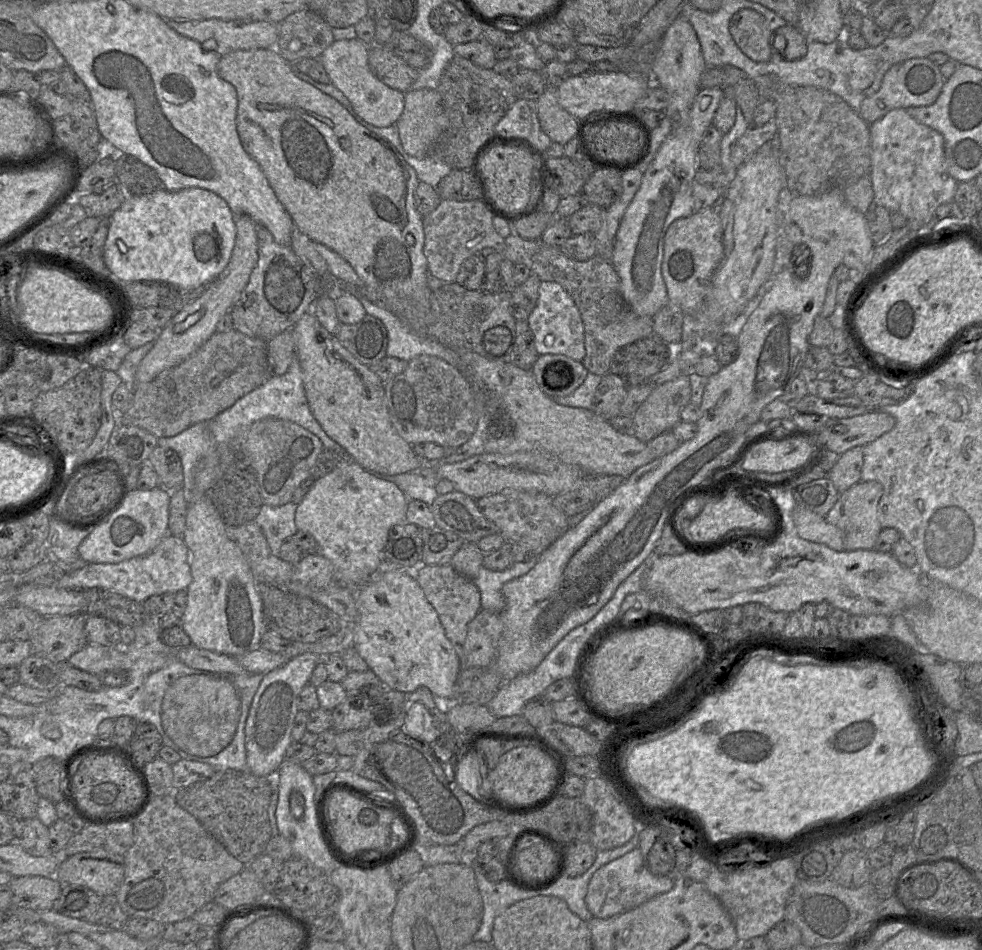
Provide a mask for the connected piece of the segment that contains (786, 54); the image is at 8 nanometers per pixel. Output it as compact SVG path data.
M787 24L771 32L769 45L772 56L795 61L806 55L808 39L795 26Z

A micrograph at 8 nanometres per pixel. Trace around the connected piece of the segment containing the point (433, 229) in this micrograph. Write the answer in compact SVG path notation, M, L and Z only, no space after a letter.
M441 200L434 211L423 216L423 230L428 271L445 283L454 283L463 262L482 249L490 247L499 253L505 249L505 238L495 231L493 218L477 200Z

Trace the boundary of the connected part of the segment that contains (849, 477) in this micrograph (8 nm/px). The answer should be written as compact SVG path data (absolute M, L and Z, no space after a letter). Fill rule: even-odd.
M856 446L834 458L828 478L841 494L861 481L863 447Z

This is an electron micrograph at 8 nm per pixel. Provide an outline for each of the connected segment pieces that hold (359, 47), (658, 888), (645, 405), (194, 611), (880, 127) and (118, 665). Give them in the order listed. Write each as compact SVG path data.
M358 38L335 40L319 58L331 83L347 97L357 115L375 127L396 124L404 109L405 92L389 87L372 72L368 44Z
M639 847L599 868L588 885L585 903L595 918L610 918L632 910L646 901L669 892L675 880L657 877L646 867Z
M689 374L655 386L632 415L633 434L647 443L671 430L679 421L680 411L691 401Z
M206 494L189 504L182 538L190 551L192 581L186 589L188 600L185 611L180 617L180 625L190 637L191 644L234 657L261 647L261 637L267 629L257 581L241 549L228 537L227 525Z
M894 109L870 124L870 135L874 201L901 213L908 220L906 226L919 231L941 204L953 201L958 185L946 169L942 134L915 120L906 109Z
M87 643L81 650L71 655L67 663L92 674L112 669L128 671L131 668L131 660L123 647L92 643Z

